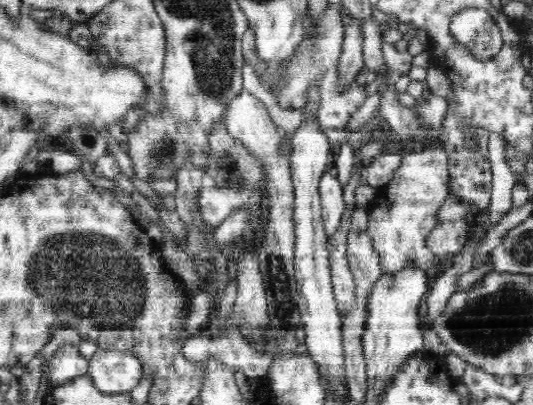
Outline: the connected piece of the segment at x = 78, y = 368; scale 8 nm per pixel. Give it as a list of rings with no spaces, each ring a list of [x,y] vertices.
[[[63,345],[48,362],[50,384],[55,387],[88,372],[89,361],[73,345]]]

